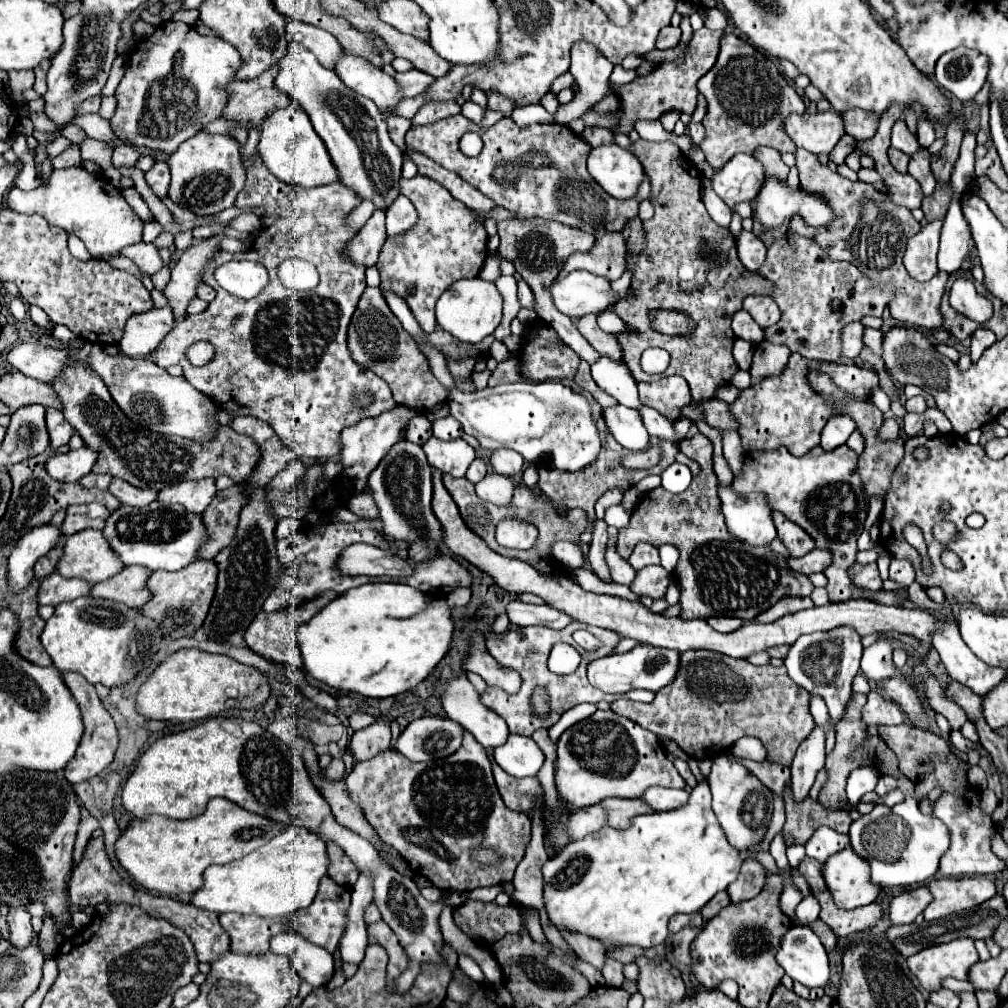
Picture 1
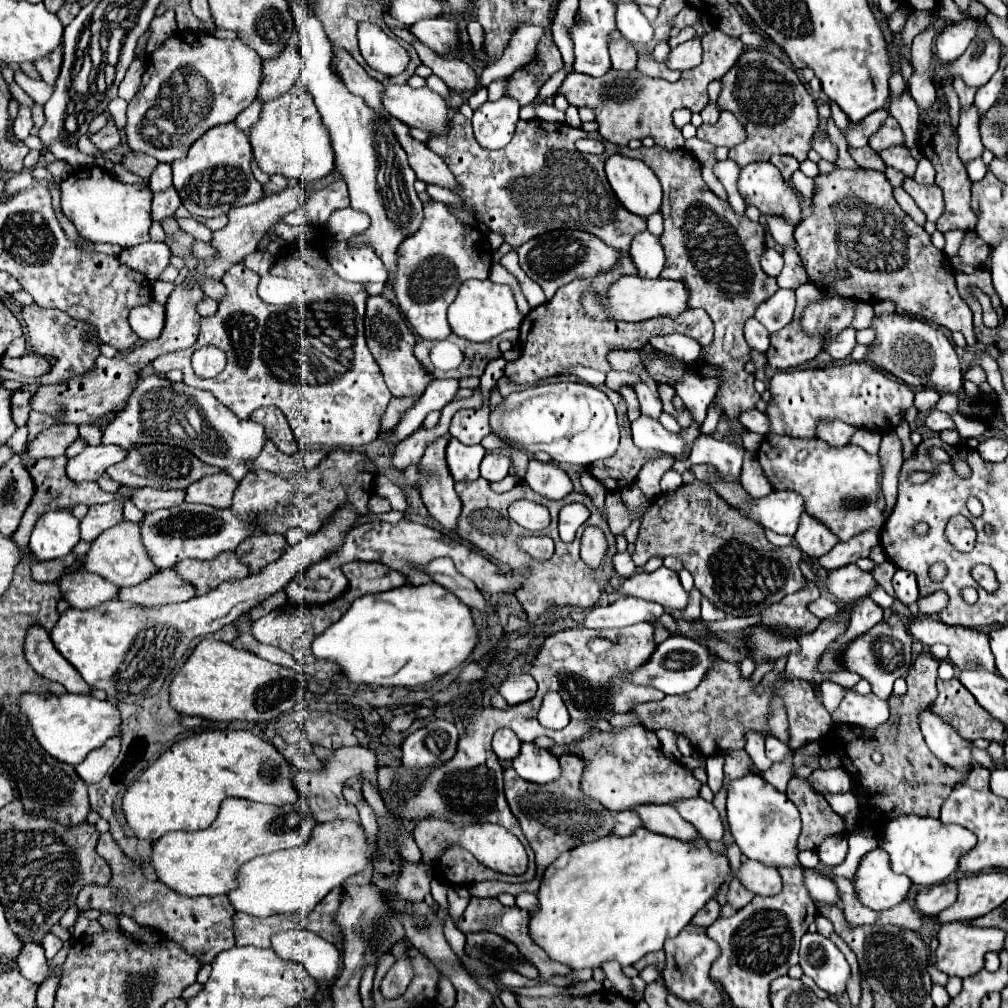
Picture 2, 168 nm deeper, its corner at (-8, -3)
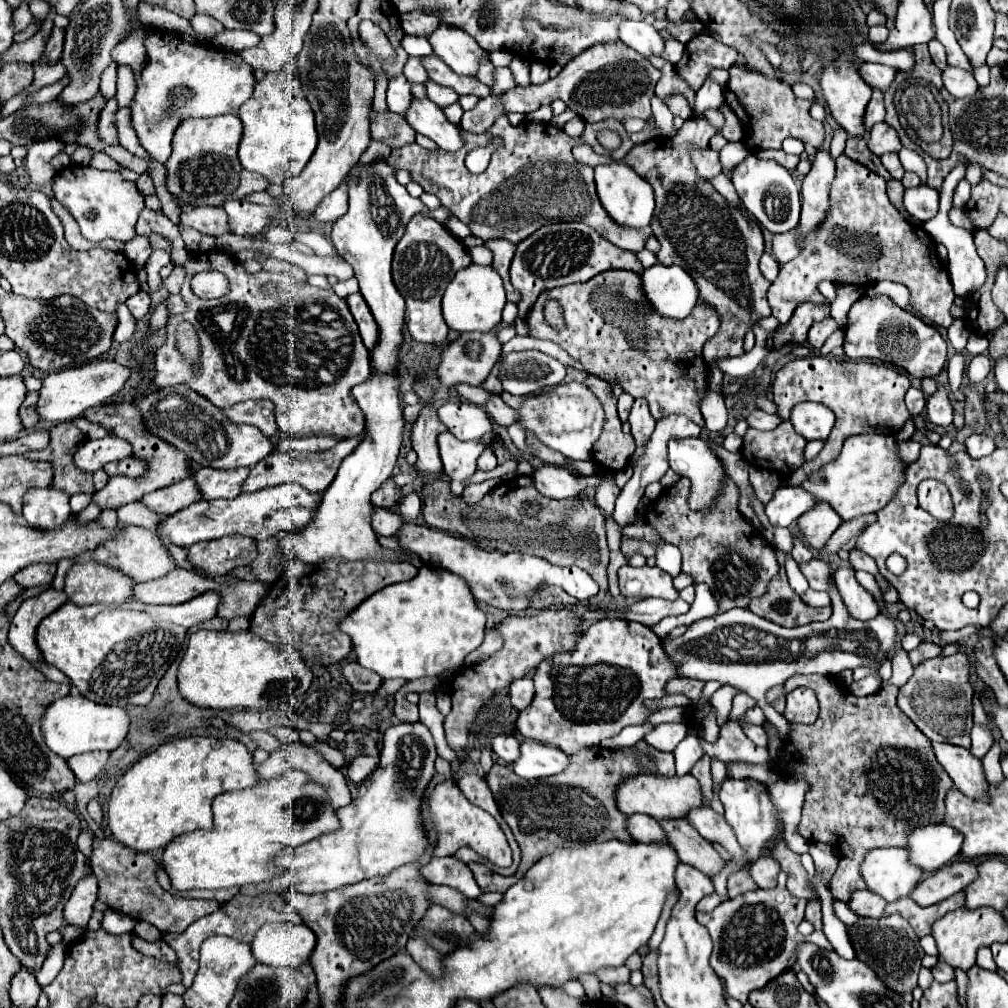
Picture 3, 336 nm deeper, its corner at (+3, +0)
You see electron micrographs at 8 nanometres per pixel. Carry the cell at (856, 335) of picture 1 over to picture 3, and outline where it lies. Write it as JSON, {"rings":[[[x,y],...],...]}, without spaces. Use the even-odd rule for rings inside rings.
{"rings":[[[825,319],[821,323],[815,323],[811,329],[809,329],[809,343],[815,347],[815,349],[821,349],[823,343],[827,341],[827,337],[837,331],[837,323],[833,319]]]}

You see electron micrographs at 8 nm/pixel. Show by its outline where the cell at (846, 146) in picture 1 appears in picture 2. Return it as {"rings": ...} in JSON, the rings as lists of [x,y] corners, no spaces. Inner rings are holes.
{"rings":[[[864,146],[864,148],[850,148],[848,150],[850,156],[856,160],[856,164],[860,168],[870,168],[870,170],[886,170],[886,164],[882,162],[880,154],[874,152],[870,146]]]}

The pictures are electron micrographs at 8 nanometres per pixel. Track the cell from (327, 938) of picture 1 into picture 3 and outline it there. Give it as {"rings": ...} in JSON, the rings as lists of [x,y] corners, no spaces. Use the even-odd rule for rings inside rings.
{"rings":[[[271,893],[271,895],[263,895],[263,897],[243,897],[243,895],[235,895],[233,899],[221,903],[219,911],[207,915],[207,917],[201,917],[199,921],[191,923],[187,927],[185,933],[181,935],[163,935],[163,939],[167,941],[167,945],[177,953],[177,959],[179,959],[179,967],[181,967],[181,973],[183,973],[183,985],[189,987],[193,983],[193,977],[197,973],[197,955],[199,955],[199,947],[205,939],[213,937],[213,935],[227,935],[227,937],[233,937],[233,939],[239,939],[239,941],[245,941],[245,943],[251,943],[257,929],[265,923],[271,923],[271,921],[287,921],[287,923],[295,923],[299,925],[303,919],[299,917],[299,913],[293,909],[293,905],[283,899],[281,895],[277,893]]]}

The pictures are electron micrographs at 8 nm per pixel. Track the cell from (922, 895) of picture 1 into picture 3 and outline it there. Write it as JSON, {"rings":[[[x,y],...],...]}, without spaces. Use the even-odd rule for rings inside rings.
{"rings":[[[957,859],[933,875],[927,875],[909,895],[917,905],[929,907],[935,905],[959,891],[963,891],[977,877],[977,865],[971,861]]]}

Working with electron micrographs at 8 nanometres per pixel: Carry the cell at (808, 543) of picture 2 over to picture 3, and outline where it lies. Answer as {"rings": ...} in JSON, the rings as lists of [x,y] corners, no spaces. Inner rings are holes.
{"rings":[[[817,503],[813,509],[809,509],[799,517],[797,527],[801,531],[803,543],[819,551],[841,523],[843,521],[839,519],[839,515],[827,503]]]}

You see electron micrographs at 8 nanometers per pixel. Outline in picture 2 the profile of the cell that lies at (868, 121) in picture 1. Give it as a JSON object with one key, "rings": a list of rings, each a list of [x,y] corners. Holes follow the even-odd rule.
{"rings":[[[890,116],[882,128],[870,138],[870,148],[876,150],[876,152],[882,152],[886,148],[892,148],[892,146],[902,146],[904,144],[904,134],[902,134],[902,128],[900,124]]]}

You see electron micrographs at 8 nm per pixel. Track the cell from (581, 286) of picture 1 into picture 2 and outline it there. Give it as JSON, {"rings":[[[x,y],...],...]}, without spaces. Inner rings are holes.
{"rings":[[[622,276],[606,294],[606,298],[596,296],[594,292],[586,292],[582,296],[584,310],[594,318],[618,318],[628,322],[650,320],[658,316],[676,318],[682,312],[690,310],[688,306],[688,286],[682,280],[666,280],[666,278],[640,278],[640,276]]]}

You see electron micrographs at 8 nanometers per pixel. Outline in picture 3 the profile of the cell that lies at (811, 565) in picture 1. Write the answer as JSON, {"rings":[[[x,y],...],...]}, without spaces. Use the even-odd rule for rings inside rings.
{"rings":[[[875,513],[871,515],[865,515],[865,517],[857,517],[857,519],[851,519],[847,523],[841,523],[839,529],[833,533],[833,537],[827,541],[827,545],[823,547],[823,551],[827,555],[835,555],[840,550],[850,552],[855,548],[857,537],[863,533],[863,529],[867,525],[871,525],[873,521],[877,519]]]}

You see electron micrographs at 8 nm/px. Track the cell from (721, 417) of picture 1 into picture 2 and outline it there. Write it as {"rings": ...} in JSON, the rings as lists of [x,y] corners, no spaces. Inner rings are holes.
{"rings":[[[758,410],[742,412],[742,414],[738,416],[738,420],[744,424],[746,430],[750,430],[750,432],[758,432],[758,434],[762,434],[762,436],[766,436],[768,430],[770,430],[768,416],[762,414],[762,412],[758,412]]]}

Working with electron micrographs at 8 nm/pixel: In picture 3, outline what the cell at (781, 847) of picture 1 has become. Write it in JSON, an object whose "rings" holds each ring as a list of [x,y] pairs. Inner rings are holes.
{"rings":[[[781,871],[777,877],[777,887],[755,889],[721,903],[711,913],[697,913],[697,921],[709,929],[715,945],[711,953],[711,967],[721,977],[727,995],[741,1003],[747,1003],[747,995],[751,991],[765,987],[771,979],[795,965],[795,947],[799,941],[805,939],[823,949],[831,949],[831,943],[823,931],[815,931],[809,937],[803,937],[797,931],[797,925],[803,921],[807,901],[793,897],[787,891],[785,881],[787,875]]]}

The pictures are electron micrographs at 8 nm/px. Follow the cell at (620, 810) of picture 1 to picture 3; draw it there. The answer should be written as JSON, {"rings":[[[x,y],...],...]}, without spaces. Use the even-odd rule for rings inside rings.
{"rings":[[[687,819],[659,821],[659,825],[665,829],[665,837],[677,851],[681,863],[693,865],[707,875],[717,875],[721,871],[725,861],[719,857],[715,847],[689,825]]]}

